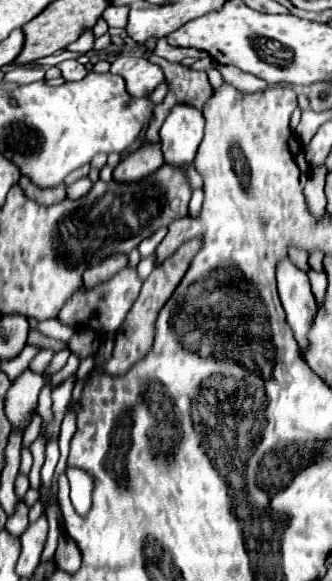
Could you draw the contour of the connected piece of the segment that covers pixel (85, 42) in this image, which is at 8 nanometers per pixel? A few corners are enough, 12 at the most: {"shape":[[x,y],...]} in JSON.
{"shape":[[87,29],[67,51],[87,53],[93,49],[93,33]]}

